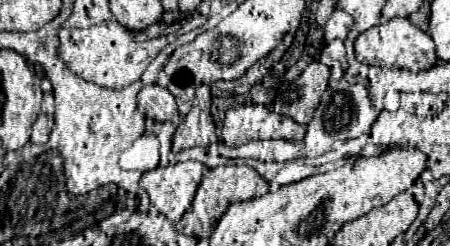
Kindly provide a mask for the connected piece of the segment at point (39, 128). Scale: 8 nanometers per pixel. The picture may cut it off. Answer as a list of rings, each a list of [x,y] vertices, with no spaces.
[[[41,114],[41,116],[35,120],[35,124],[33,124],[31,142],[35,142],[35,144],[45,144],[47,138],[49,138],[49,132],[51,132],[51,120],[49,120],[45,114]]]

